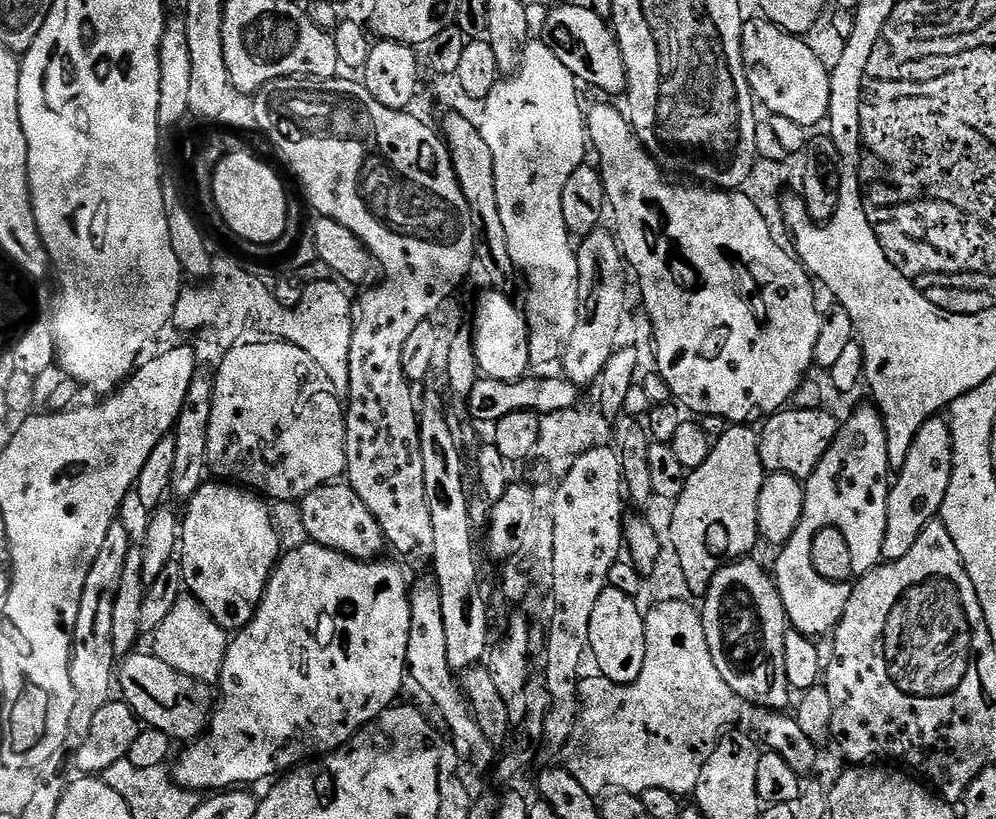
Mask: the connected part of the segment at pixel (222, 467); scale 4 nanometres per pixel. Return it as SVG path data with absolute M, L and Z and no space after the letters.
M268 338L263 341L265 344L240 344L237 348L232 348L224 356L224 361L220 364L220 369L215 369L214 375L216 378L216 385L214 386L214 402L210 410L210 434L208 435L208 462L210 465L210 472L213 477L219 478L224 482L235 482L237 485L243 486L245 489L251 490L253 493L259 494L261 497L267 498L269 501L275 502L277 500L295 500L297 502L303 500L306 494L310 494L314 489L320 488L323 484L330 484L339 481L345 475L348 463L346 462L346 442L344 441L344 426L346 423L346 408L338 397L332 393L332 384L329 373L322 370L322 366L318 366L318 362L314 362L314 358L310 358L310 354L306 354L306 350L302 350L298 346L294 346L287 340L278 340L275 338Z

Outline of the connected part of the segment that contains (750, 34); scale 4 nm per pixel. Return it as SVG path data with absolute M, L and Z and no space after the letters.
M749 19L742 34L742 58L753 97L774 115L804 128L829 119L832 73L826 61L814 54L807 39L791 36L769 20Z

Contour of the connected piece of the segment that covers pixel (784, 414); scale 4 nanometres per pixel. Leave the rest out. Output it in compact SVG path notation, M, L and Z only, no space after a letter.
M792 406L787 410L772 413L763 421L759 433L760 453L765 473L781 472L792 475L803 482L814 474L814 470L822 462L822 458L831 450L832 444L836 440L836 434L842 427L841 421L839 419L836 421L826 411L798 409Z

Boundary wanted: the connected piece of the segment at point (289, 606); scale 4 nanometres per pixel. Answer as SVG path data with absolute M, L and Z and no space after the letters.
M311 542L303 544L301 548L285 551L280 556L268 579L264 597L260 599L260 605L256 608L256 615L246 627L239 629L231 637L218 681L220 696L218 692L218 699L215 701L214 711L204 735L195 742L189 743L185 747L188 749L180 757L179 755L175 757L177 760L174 779L180 787L188 789L189 792L208 794L213 790L228 790L233 786L252 786L248 784L256 784L259 780L271 781L313 758L323 758L330 752L336 752L345 744L350 743L367 724L378 719L387 708L397 703L396 695L399 694L404 680L406 684L408 666L406 650L410 638L410 602L408 601L410 584L407 579L404 581L405 569L399 563L396 563L397 565L384 563L352 560L341 552L335 552L329 548L323 548L321 544Z

